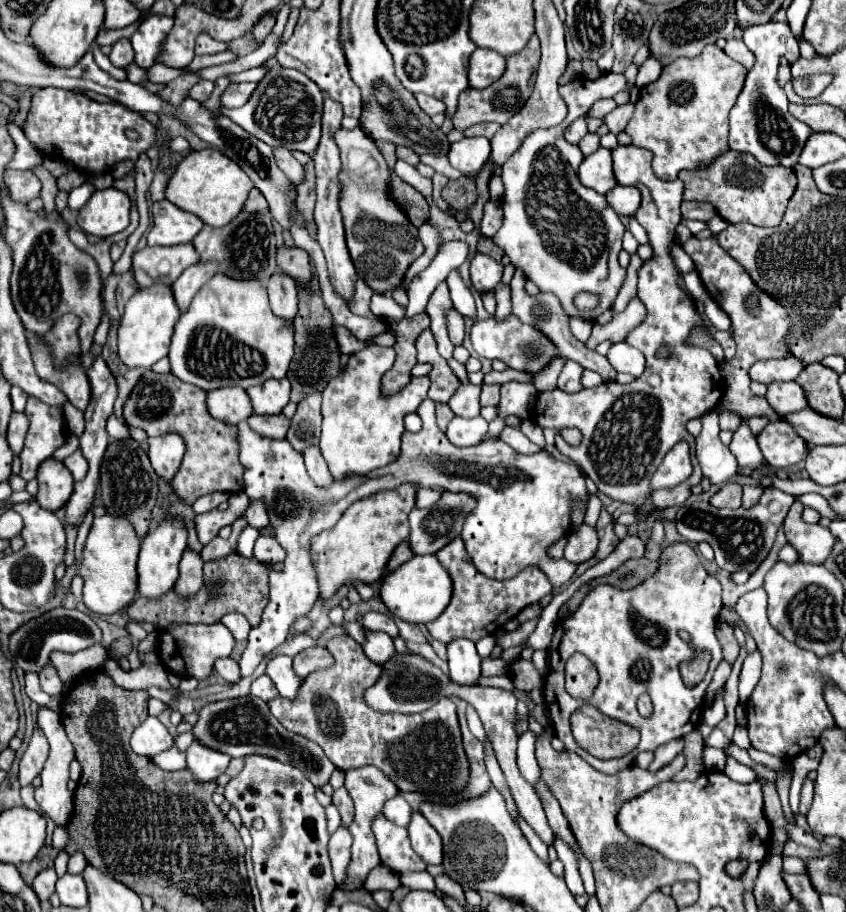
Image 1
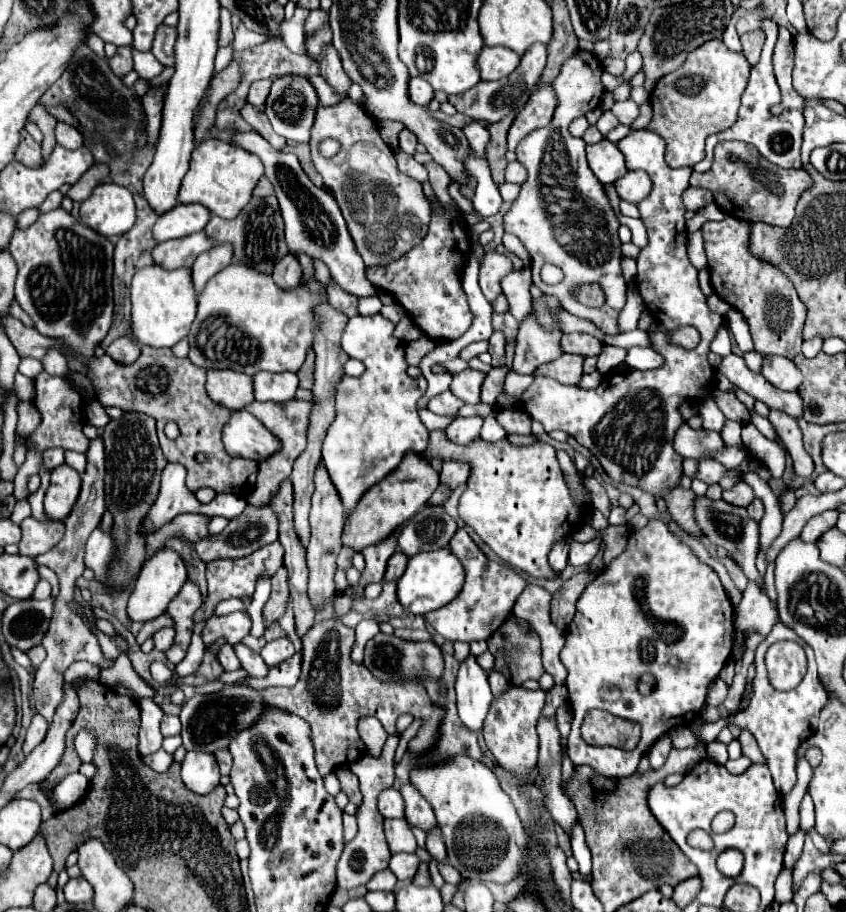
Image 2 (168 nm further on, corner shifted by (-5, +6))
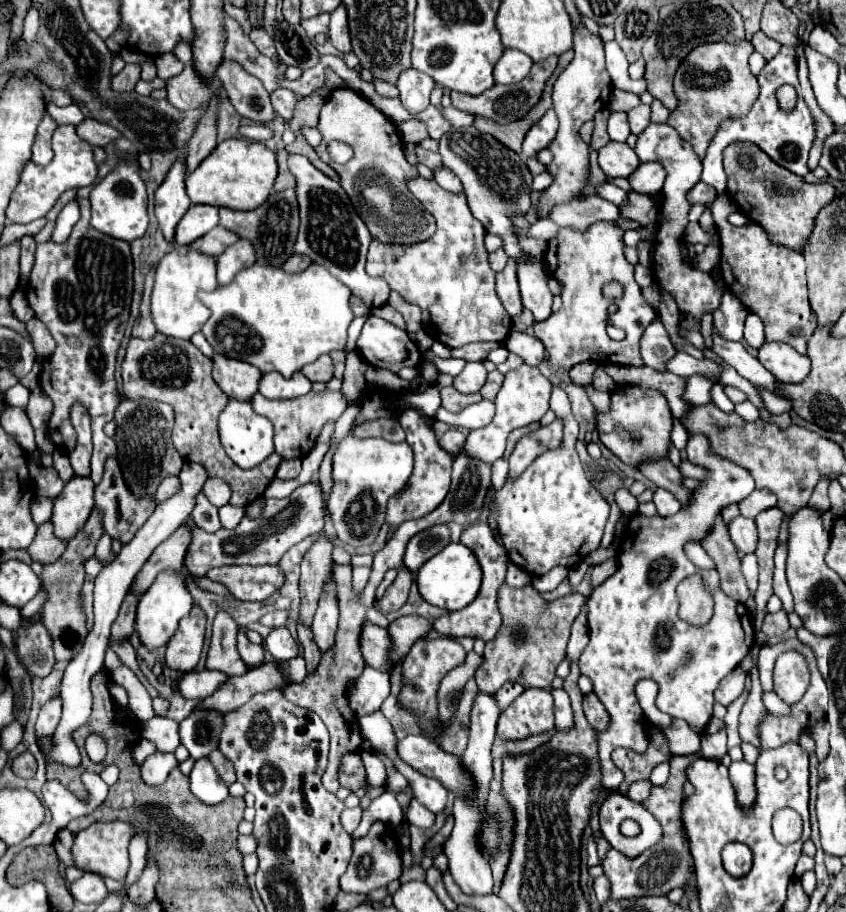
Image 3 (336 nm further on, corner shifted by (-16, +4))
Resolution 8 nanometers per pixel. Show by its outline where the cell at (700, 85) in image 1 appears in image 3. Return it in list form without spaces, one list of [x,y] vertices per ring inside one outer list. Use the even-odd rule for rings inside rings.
[[[744,39],[736,45],[732,43],[702,43],[692,49],[680,63],[674,77],[674,91],[680,107],[670,113],[668,125],[674,127],[684,141],[688,141],[700,159],[706,153],[718,125],[732,117],[742,117],[750,111],[758,99],[758,81],[750,73],[748,57],[754,47]]]

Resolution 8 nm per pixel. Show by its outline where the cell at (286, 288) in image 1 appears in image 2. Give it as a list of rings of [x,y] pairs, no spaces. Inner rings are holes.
[[[287,253],[287,255],[275,265],[275,269],[273,269],[273,281],[275,281],[275,285],[277,285],[279,289],[285,289],[285,291],[289,291],[289,289],[293,289],[293,287],[299,287],[301,277],[303,277],[303,269],[301,269],[297,257],[291,255],[291,253]]]

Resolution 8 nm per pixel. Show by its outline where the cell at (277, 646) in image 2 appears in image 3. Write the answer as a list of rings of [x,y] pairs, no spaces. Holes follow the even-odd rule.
[[[286,627],[272,629],[270,635],[268,635],[264,641],[266,641],[266,647],[268,647],[268,651],[274,655],[276,661],[292,659],[292,657],[298,655],[298,645],[296,645],[294,637],[290,635],[290,631],[288,631]]]

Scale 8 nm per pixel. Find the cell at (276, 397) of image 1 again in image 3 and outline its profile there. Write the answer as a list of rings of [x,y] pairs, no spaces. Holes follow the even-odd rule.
[[[298,371],[292,377],[282,377],[280,373],[262,375],[258,391],[268,399],[296,399],[310,391],[312,383]]]

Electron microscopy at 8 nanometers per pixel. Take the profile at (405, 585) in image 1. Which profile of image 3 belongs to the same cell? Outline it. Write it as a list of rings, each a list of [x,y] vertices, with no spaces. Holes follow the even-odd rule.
[[[450,543],[448,547],[444,547],[444,551],[436,553],[432,559],[428,559],[428,563],[424,563],[424,567],[420,567],[416,581],[418,581],[420,595],[428,603],[432,603],[440,609],[446,609],[446,611],[458,611],[476,599],[480,581],[482,581],[482,571],[480,571],[476,555],[466,545]]]

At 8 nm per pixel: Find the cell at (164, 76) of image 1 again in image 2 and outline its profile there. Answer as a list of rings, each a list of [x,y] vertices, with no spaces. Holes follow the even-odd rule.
[[[133,51],[133,61],[135,61],[135,71],[139,77],[143,79],[155,79],[161,75],[161,71],[165,69],[151,53],[141,53],[141,51]]]

